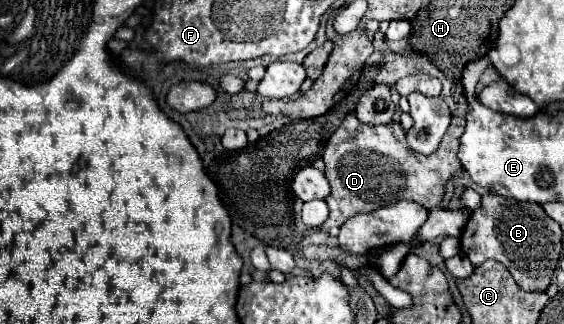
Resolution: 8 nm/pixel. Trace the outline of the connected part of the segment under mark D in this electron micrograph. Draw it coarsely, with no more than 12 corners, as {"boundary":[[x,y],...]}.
{"boundary":[[354,113],[324,149],[328,233],[402,199],[440,205],[466,119],[432,155]]}

